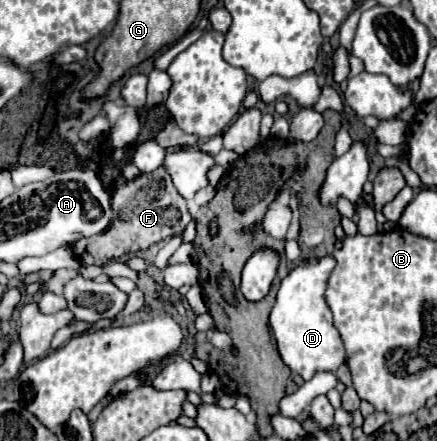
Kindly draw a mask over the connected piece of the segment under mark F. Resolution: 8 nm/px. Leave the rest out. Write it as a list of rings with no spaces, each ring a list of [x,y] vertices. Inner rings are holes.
[[[163,168],[149,174],[141,174],[133,182],[119,184],[111,196],[111,206],[113,206],[115,218],[109,230],[91,238],[81,238],[77,240],[77,244],[73,244],[73,254],[83,266],[89,266],[89,264],[103,266],[113,258],[121,258],[129,252],[145,250],[155,242],[181,234],[187,222],[191,220],[185,198],[173,188],[169,172]]]

